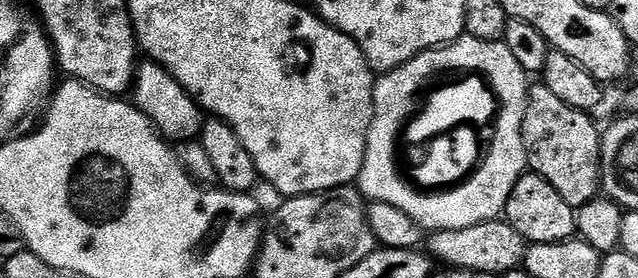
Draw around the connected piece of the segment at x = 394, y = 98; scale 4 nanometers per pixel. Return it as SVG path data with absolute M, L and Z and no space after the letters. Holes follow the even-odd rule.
M466 33L445 47L434 47L430 51L424 51L403 63L401 67L383 72L375 80L372 89L372 124L368 130L364 164L358 180L360 194L365 200L394 205L402 209L402 213L410 213L410 217L414 217L414 221L418 221L418 225L428 233L442 229L466 229L466 225L478 225L501 218L514 185L529 170L526 149L522 145L522 117L526 113L529 86L528 72L522 69L522 65L518 65L518 60L510 54L510 49L506 49L503 41L498 43L478 41ZM395 134L399 137L398 143L392 140L392 135Z

